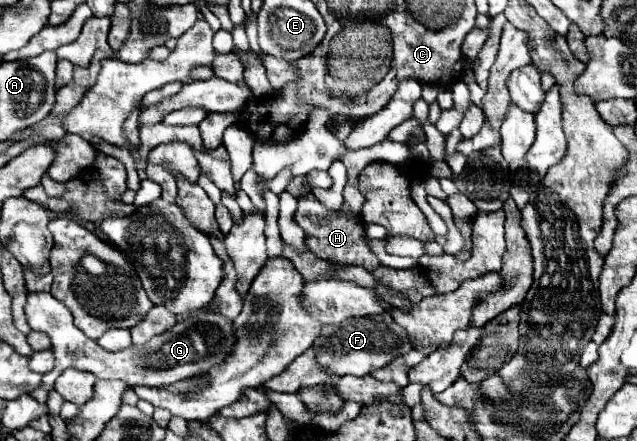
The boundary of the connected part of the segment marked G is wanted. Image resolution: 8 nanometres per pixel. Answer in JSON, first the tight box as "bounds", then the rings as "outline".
{"bounds":[26,292,234,403],"outline":[[[28,292],[28,304],[26,304],[26,316],[32,330],[46,332],[52,342],[54,350],[54,368],[42,378],[42,384],[30,395],[40,403],[46,403],[48,390],[54,388],[56,378],[66,368],[78,368],[92,372],[96,378],[106,380],[122,380],[128,386],[168,386],[178,380],[208,372],[212,366],[222,364],[222,360],[232,352],[234,346],[234,334],[232,324],[224,320],[216,312],[198,312],[188,320],[176,322],[166,334],[160,334],[158,338],[152,338],[146,342],[146,346],[128,346],[118,352],[108,352],[100,348],[94,340],[90,340],[82,330],[78,330],[72,322],[72,314],[62,302],[54,300],[48,292]]]}

